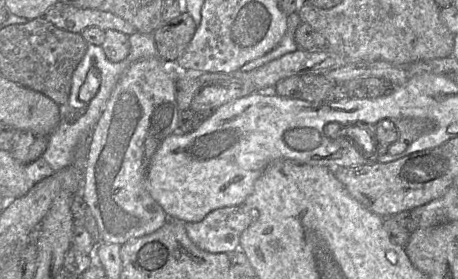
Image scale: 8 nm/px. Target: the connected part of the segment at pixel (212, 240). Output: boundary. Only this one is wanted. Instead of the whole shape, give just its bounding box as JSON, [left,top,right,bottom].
[185,205,252,254]

